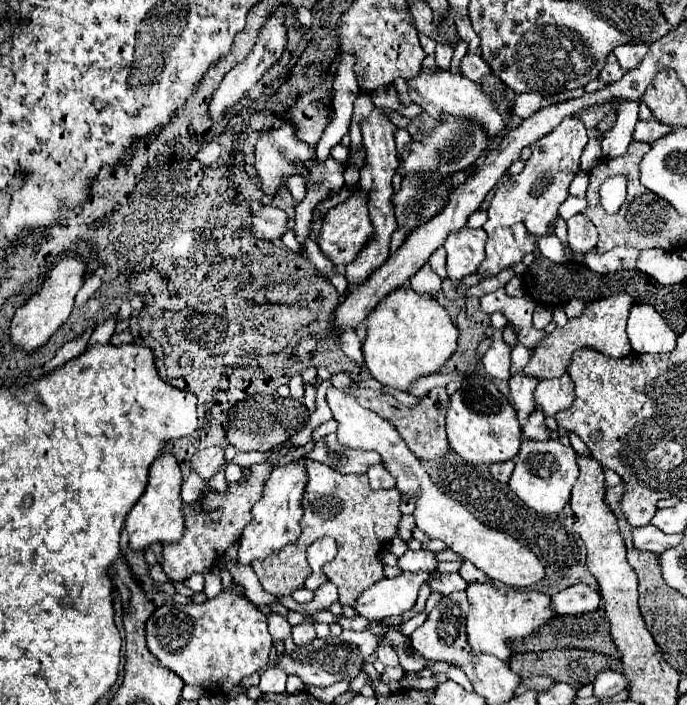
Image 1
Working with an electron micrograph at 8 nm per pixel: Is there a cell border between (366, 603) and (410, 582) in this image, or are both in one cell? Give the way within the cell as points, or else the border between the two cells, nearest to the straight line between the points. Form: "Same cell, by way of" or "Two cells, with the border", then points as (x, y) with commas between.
Same cell, by way of (366, 599)

